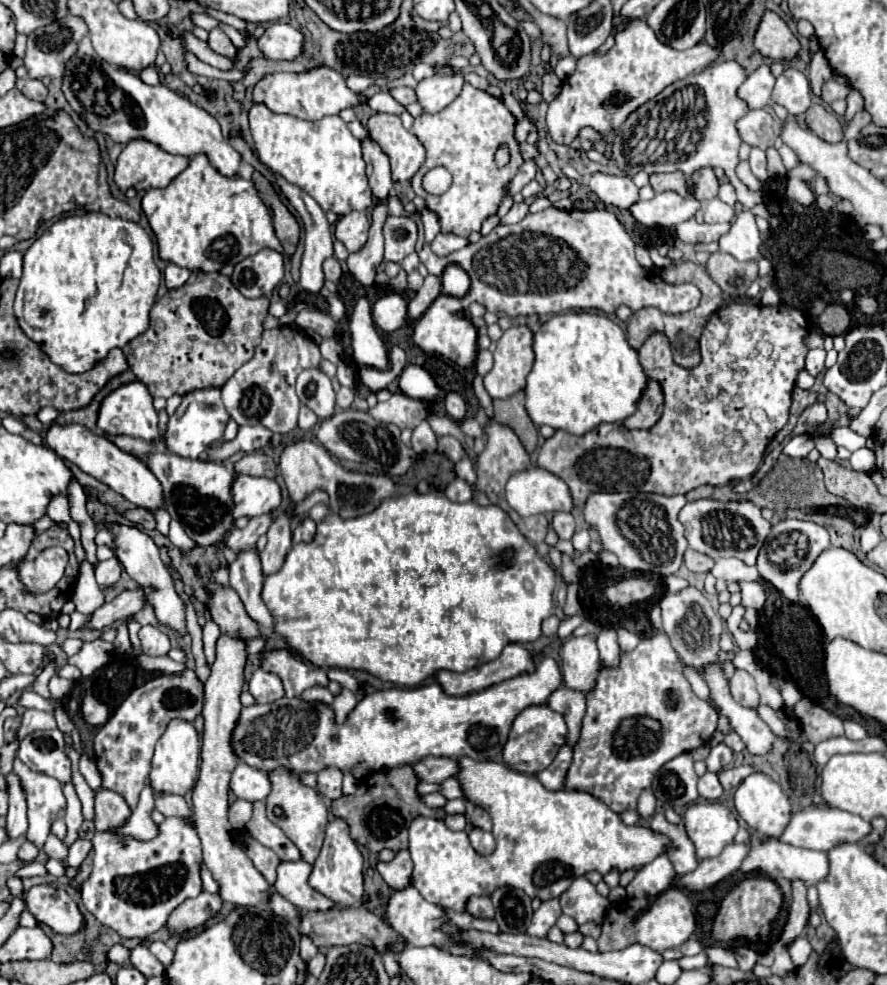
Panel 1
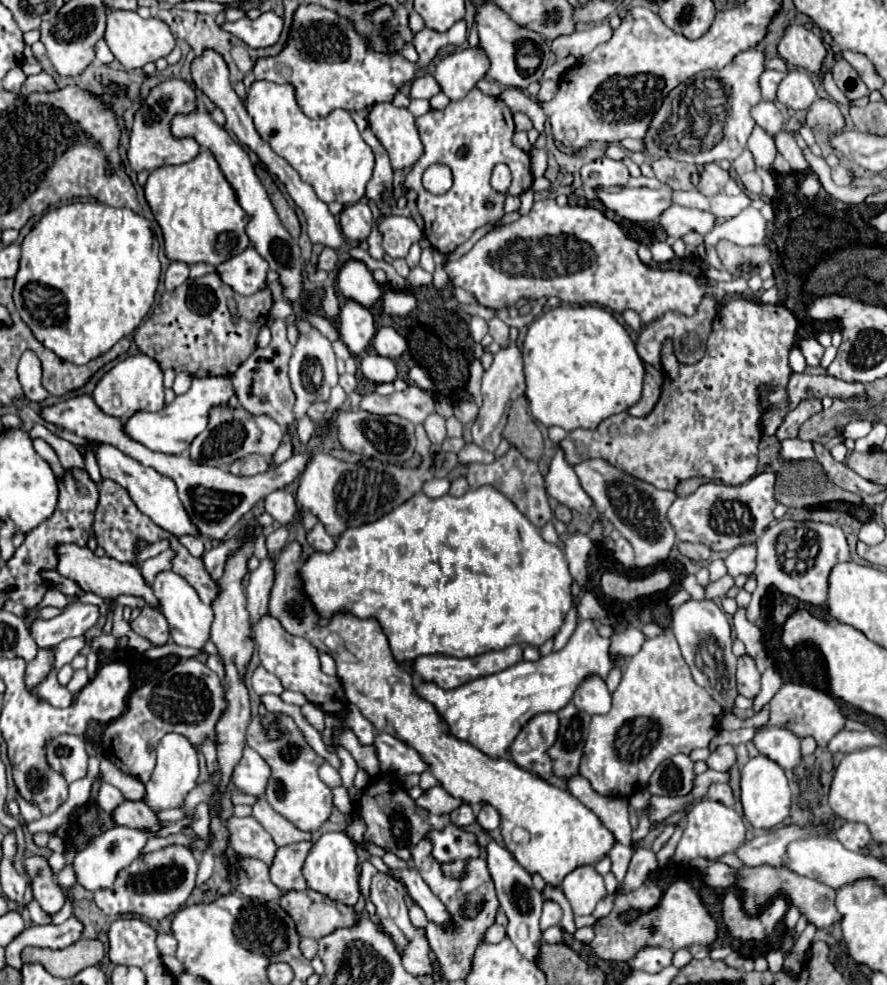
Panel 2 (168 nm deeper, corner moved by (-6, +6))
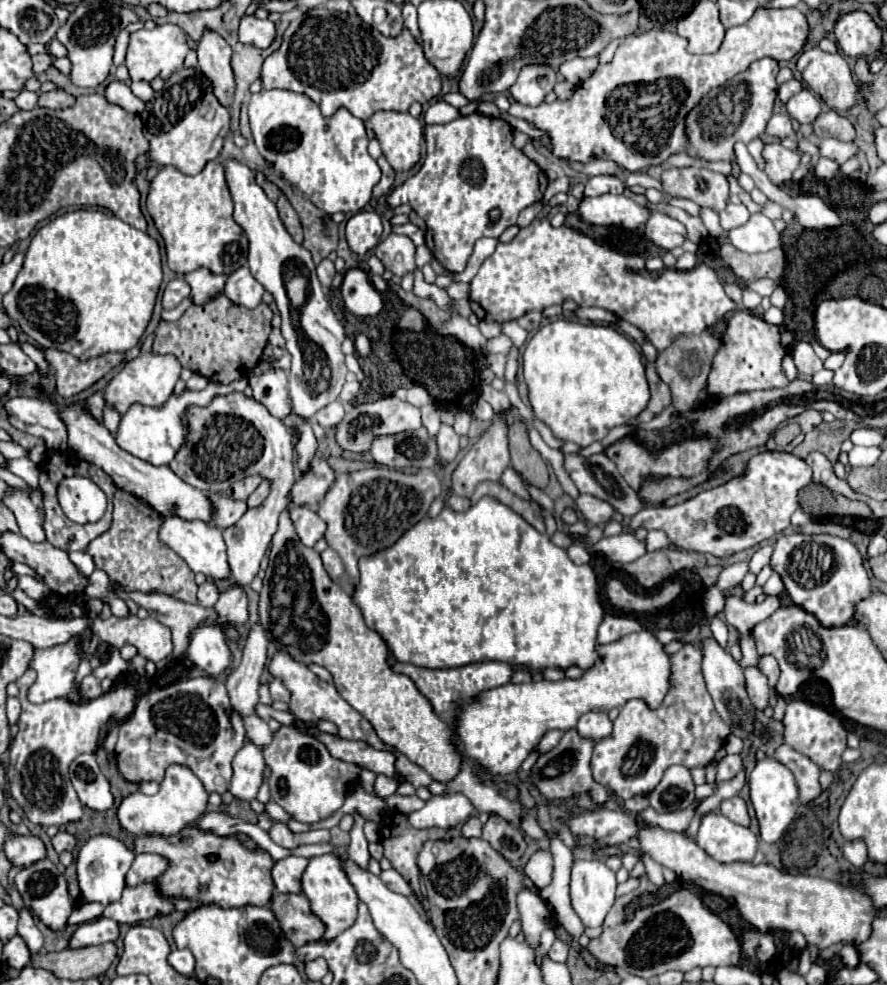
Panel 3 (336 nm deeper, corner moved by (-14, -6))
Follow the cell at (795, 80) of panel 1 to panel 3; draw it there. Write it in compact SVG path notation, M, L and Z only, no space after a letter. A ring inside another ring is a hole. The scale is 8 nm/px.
M803 88L799 94L789 98L787 102L787 112L791 118L795 118L799 124L811 124L821 112L819 100L813 96L811 90Z

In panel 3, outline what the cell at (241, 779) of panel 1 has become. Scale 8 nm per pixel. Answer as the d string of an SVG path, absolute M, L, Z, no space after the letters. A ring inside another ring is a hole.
M247 742L233 760L233 780L229 792L239 800L255 800L263 784L265 766L267 764L261 750L255 744Z

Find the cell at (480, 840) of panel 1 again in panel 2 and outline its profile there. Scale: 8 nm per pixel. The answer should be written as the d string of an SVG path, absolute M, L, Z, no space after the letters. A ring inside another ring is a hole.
M491 842L487 846L487 864L489 864L491 878L495 882L495 888L497 888L497 898L499 898L501 910L509 918L507 936L517 946L521 956L525 956L529 962L537 962L539 954L541 954L541 944L543 944L541 928L539 928L539 916L541 916L541 904L543 904L541 892L535 890L535 886L531 882L531 874L519 866L519 862L511 856L511 852L505 846Z

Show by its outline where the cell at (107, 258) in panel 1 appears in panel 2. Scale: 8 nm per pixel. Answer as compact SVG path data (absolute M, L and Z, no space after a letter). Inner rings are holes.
M73 202L73 204L53 208L47 214L43 214L43 218L29 230L29 234L25 236L25 240L21 244L21 260L19 260L19 270L15 274L15 288L13 288L13 302L17 306L17 312L21 314L23 322L33 330L35 338L45 348L53 350L59 358L63 358L67 362L87 364L87 360L101 356L111 346L115 346L121 338L129 338L133 334L133 330L141 324L141 320L147 316L147 312L153 304L153 298L155 298L159 276L161 276L161 264L157 258L157 250L159 250L159 244L155 242L155 238L151 234L149 220L131 212L129 208L113 208L113 206L105 206L101 202Z

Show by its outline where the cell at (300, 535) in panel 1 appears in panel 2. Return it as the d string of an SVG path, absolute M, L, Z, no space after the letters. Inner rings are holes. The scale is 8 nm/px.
M315 524L311 534L307 534L307 542L317 550L317 552L331 552L335 548L335 540L325 532L323 524Z

